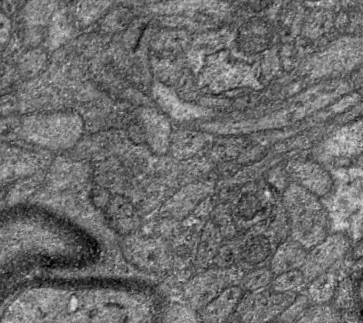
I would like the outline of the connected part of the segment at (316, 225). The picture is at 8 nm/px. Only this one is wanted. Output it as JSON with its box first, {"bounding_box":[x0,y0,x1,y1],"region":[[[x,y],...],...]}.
{"bounding_box":[281,181,328,251],"region":[[[289,181],[281,195],[281,203],[289,219],[288,239],[306,251],[326,239],[328,215],[318,197],[295,181]]]}

